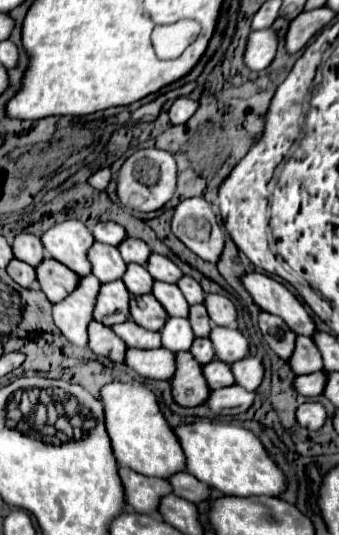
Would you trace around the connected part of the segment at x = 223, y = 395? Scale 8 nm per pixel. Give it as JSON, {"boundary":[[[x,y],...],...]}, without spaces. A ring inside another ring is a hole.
{"boundary":[[[229,386],[213,390],[209,396],[209,406],[213,412],[223,416],[235,416],[247,412],[255,402],[255,392],[247,392],[241,386]]]}

